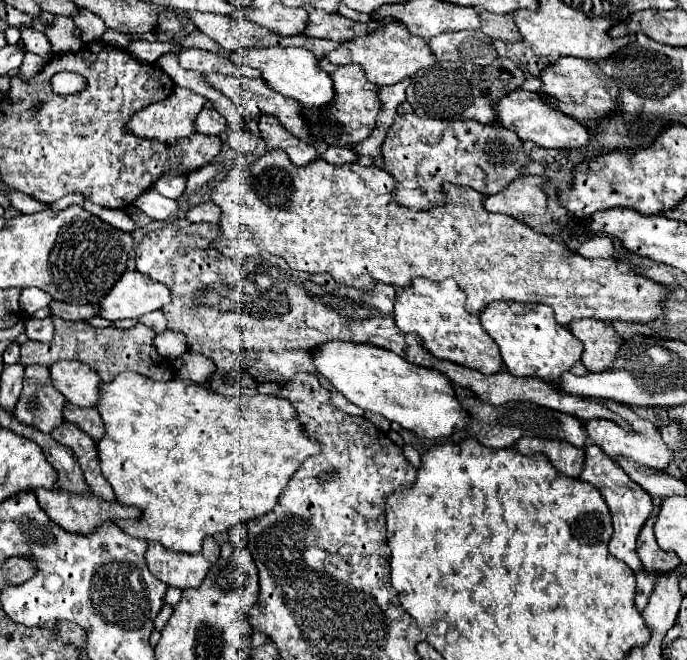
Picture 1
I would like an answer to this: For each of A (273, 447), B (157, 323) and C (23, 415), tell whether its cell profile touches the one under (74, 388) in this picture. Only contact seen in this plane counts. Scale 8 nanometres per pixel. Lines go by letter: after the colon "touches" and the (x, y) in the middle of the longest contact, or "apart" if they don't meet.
A: touches (99, 393)
B: apart
C: touches (54, 386)

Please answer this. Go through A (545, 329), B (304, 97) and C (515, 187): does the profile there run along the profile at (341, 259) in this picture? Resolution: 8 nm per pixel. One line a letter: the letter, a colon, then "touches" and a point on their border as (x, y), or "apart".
A: touches (526, 303)
B: apart
C: touches (493, 212)

